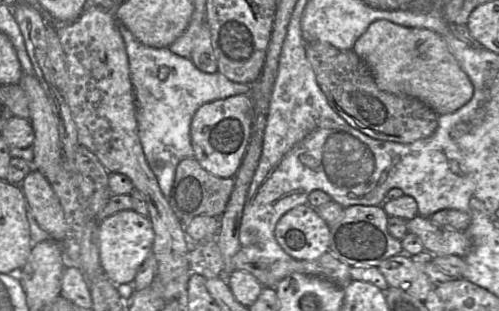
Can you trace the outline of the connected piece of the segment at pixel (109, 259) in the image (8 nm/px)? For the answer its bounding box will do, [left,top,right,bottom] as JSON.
[98,210,154,284]

